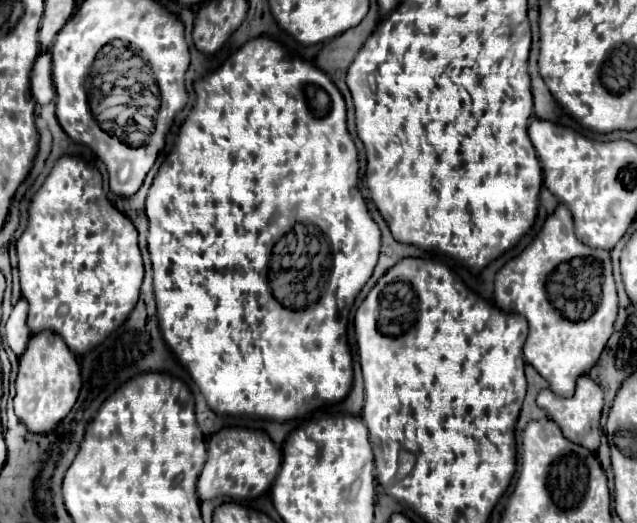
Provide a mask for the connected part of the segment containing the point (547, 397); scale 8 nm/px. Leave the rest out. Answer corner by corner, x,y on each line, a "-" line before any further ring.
588,375
578,377
576,393
572,397
568,397
568,399
566,397
558,397
550,389
542,389
538,393
536,403
562,429
562,433
564,433
566,439
570,439
572,443
578,443
578,445
586,447
592,453
600,447
600,415
602,415
604,399
602,399
602,389

